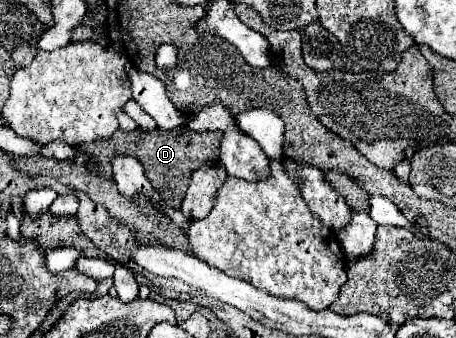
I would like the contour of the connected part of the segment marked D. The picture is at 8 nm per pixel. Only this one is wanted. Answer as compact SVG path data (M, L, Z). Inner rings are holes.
M176 128L170 132L164 130L134 130L134 132L122 132L116 130L108 140L98 140L98 142L90 142L90 144L82 144L82 152L90 152L90 160L94 160L98 164L98 168L86 168L90 174L102 176L106 180L114 180L114 172L112 172L112 158L116 158L118 154L126 154L126 156L134 156L138 158L138 162L144 166L144 174L150 180L150 184L154 188L158 188L160 196L166 200L166 204L180 208L180 202L186 194L188 188L188 180L190 174L208 164L208 162L218 162L220 156L220 140L222 134L220 132L194 132L190 128Z

